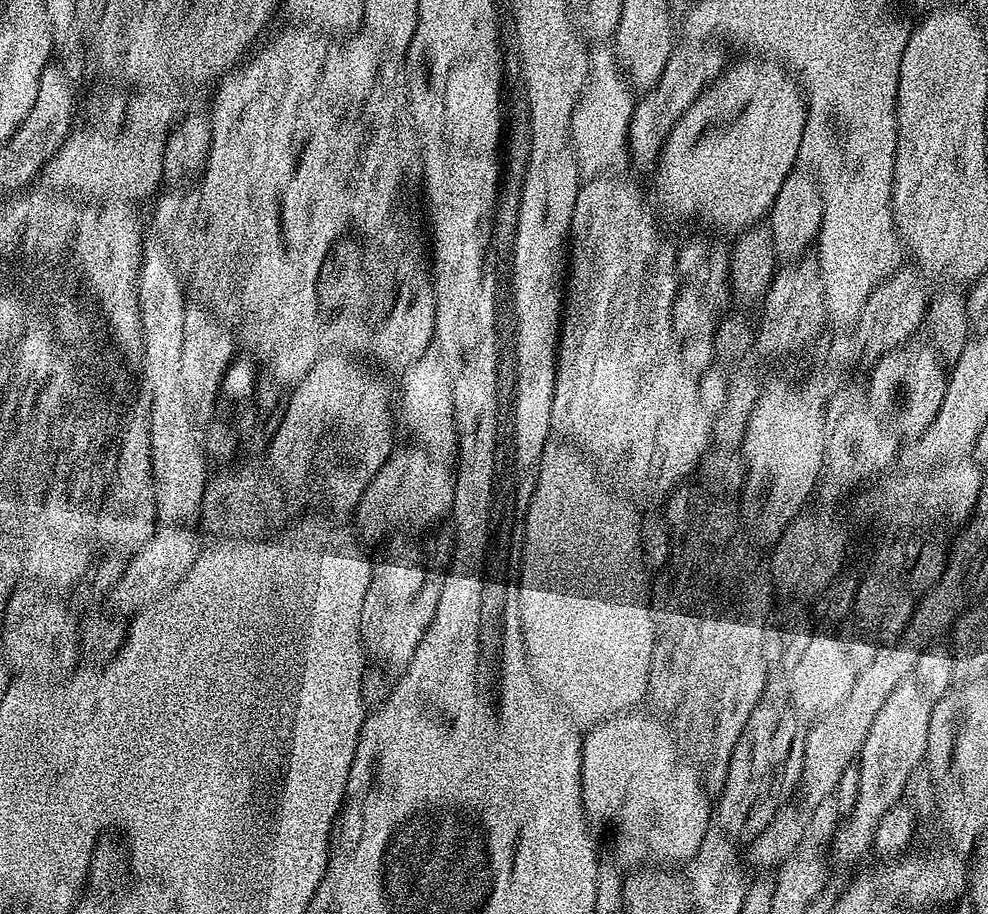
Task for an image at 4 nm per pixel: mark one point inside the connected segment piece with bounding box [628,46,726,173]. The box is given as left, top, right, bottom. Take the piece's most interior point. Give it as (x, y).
(687, 75)

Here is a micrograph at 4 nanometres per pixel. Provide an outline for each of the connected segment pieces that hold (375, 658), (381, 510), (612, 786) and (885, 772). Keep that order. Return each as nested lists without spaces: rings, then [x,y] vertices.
[[[425,579],[422,590],[410,598],[410,602],[391,604],[375,592],[369,592],[362,602],[362,618],[360,619],[360,640],[364,643],[367,659],[389,674],[399,674],[410,666],[414,658],[414,650],[418,650],[418,642],[422,642],[422,634],[426,634],[426,626],[434,618],[434,610],[438,610],[440,584],[435,579]]]
[[[419,446],[397,447],[388,461],[374,474],[366,486],[354,513],[355,531],[361,541],[383,541],[393,534],[403,533],[404,528],[431,529],[449,515],[454,502],[454,472],[448,464],[438,462]]]
[[[633,710],[623,712],[621,716],[610,718],[606,722],[602,722],[598,726],[587,729],[583,733],[582,739],[584,749],[582,750],[582,802],[584,803],[584,816],[588,820],[588,827],[597,837],[605,836],[608,839],[608,848],[612,851],[611,859],[617,865],[623,866],[628,870],[635,870],[645,866],[676,866],[672,864],[683,865],[692,856],[697,855],[701,851],[700,848],[704,844],[704,835],[708,832],[708,819],[713,819],[714,808],[708,805],[710,799],[709,793],[706,791],[704,784],[700,781],[700,776],[696,773],[696,769],[688,763],[685,753],[680,751],[676,745],[676,739],[672,737],[668,731],[668,725],[655,715],[649,714],[644,710]]]
[[[909,678],[898,682],[894,686],[890,698],[886,698],[882,710],[878,710],[878,718],[874,718],[874,726],[870,726],[870,734],[866,734],[866,742],[862,746],[858,757],[858,767],[860,770],[860,797],[854,806],[854,810],[843,817],[844,828],[836,832],[836,837],[832,840],[832,852],[844,864],[852,864],[855,860],[860,860],[864,855],[872,852],[872,839],[874,830],[878,826],[878,818],[890,810],[890,806],[901,803],[906,786],[906,778],[915,768],[924,764],[926,754],[926,734],[930,730],[930,714],[932,713],[933,701],[928,699],[928,695],[916,685],[915,679]]]

